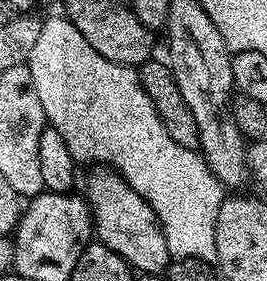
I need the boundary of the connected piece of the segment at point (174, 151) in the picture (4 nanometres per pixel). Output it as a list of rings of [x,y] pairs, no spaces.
[[[59,17],[59,19],[46,19],[40,29],[40,37],[36,37],[36,45],[32,45],[32,53],[28,60],[28,66],[32,73],[32,81],[35,83],[36,97],[40,100],[41,108],[44,109],[47,124],[52,126],[60,137],[64,138],[69,152],[72,153],[75,162],[82,163],[98,163],[94,165],[103,165],[111,167],[117,171],[130,187],[136,189],[142,197],[144,197],[150,208],[157,213],[158,222],[162,226],[165,233],[165,240],[168,243],[168,249],[173,258],[196,257],[202,259],[206,263],[214,263],[216,261],[216,219],[219,217],[219,209],[222,200],[226,197],[226,191],[218,178],[211,173],[210,167],[206,160],[203,159],[197,150],[182,147],[175,143],[164,128],[164,123],[160,121],[160,117],[150,99],[142,87],[139,79],[139,72],[132,67],[126,67],[122,63],[113,63],[108,61],[100,53],[96,53],[96,49],[92,49],[92,45],[88,45],[88,41],[84,41],[84,37],[80,33],[80,29],[76,29],[76,25],[72,25],[69,19]]]

